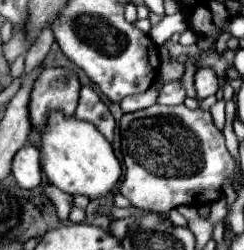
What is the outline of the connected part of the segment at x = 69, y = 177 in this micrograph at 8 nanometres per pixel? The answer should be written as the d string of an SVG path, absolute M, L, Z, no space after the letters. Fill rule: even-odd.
M51 111L41 129L41 167L47 179L69 195L103 197L121 177L121 165L113 147L99 129L83 119L67 117L63 111Z

